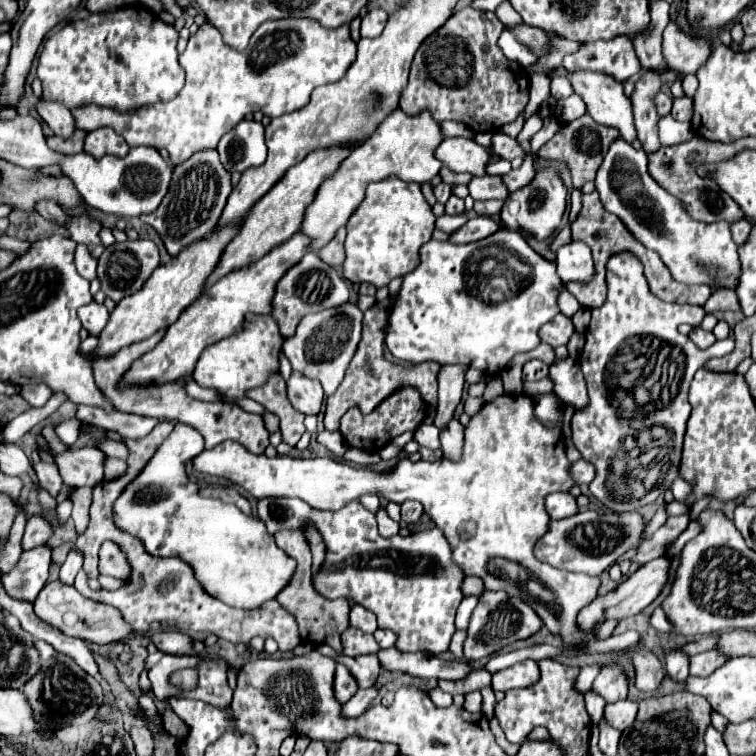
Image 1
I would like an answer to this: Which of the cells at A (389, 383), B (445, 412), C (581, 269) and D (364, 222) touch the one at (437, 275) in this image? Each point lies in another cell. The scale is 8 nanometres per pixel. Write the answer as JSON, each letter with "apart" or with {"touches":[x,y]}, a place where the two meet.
{"A":{"touches":[429,360]},"B":{"touches":[454,363]},"C":{"touches":[558,274]},"D":{"touches":[418,257]}}

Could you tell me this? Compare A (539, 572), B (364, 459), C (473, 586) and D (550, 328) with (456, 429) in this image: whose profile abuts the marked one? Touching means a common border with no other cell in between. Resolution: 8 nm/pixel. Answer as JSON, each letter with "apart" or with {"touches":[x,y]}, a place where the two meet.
{"A":{"touches":[459,449]},"B":"apart","C":"apart","D":"apart"}

